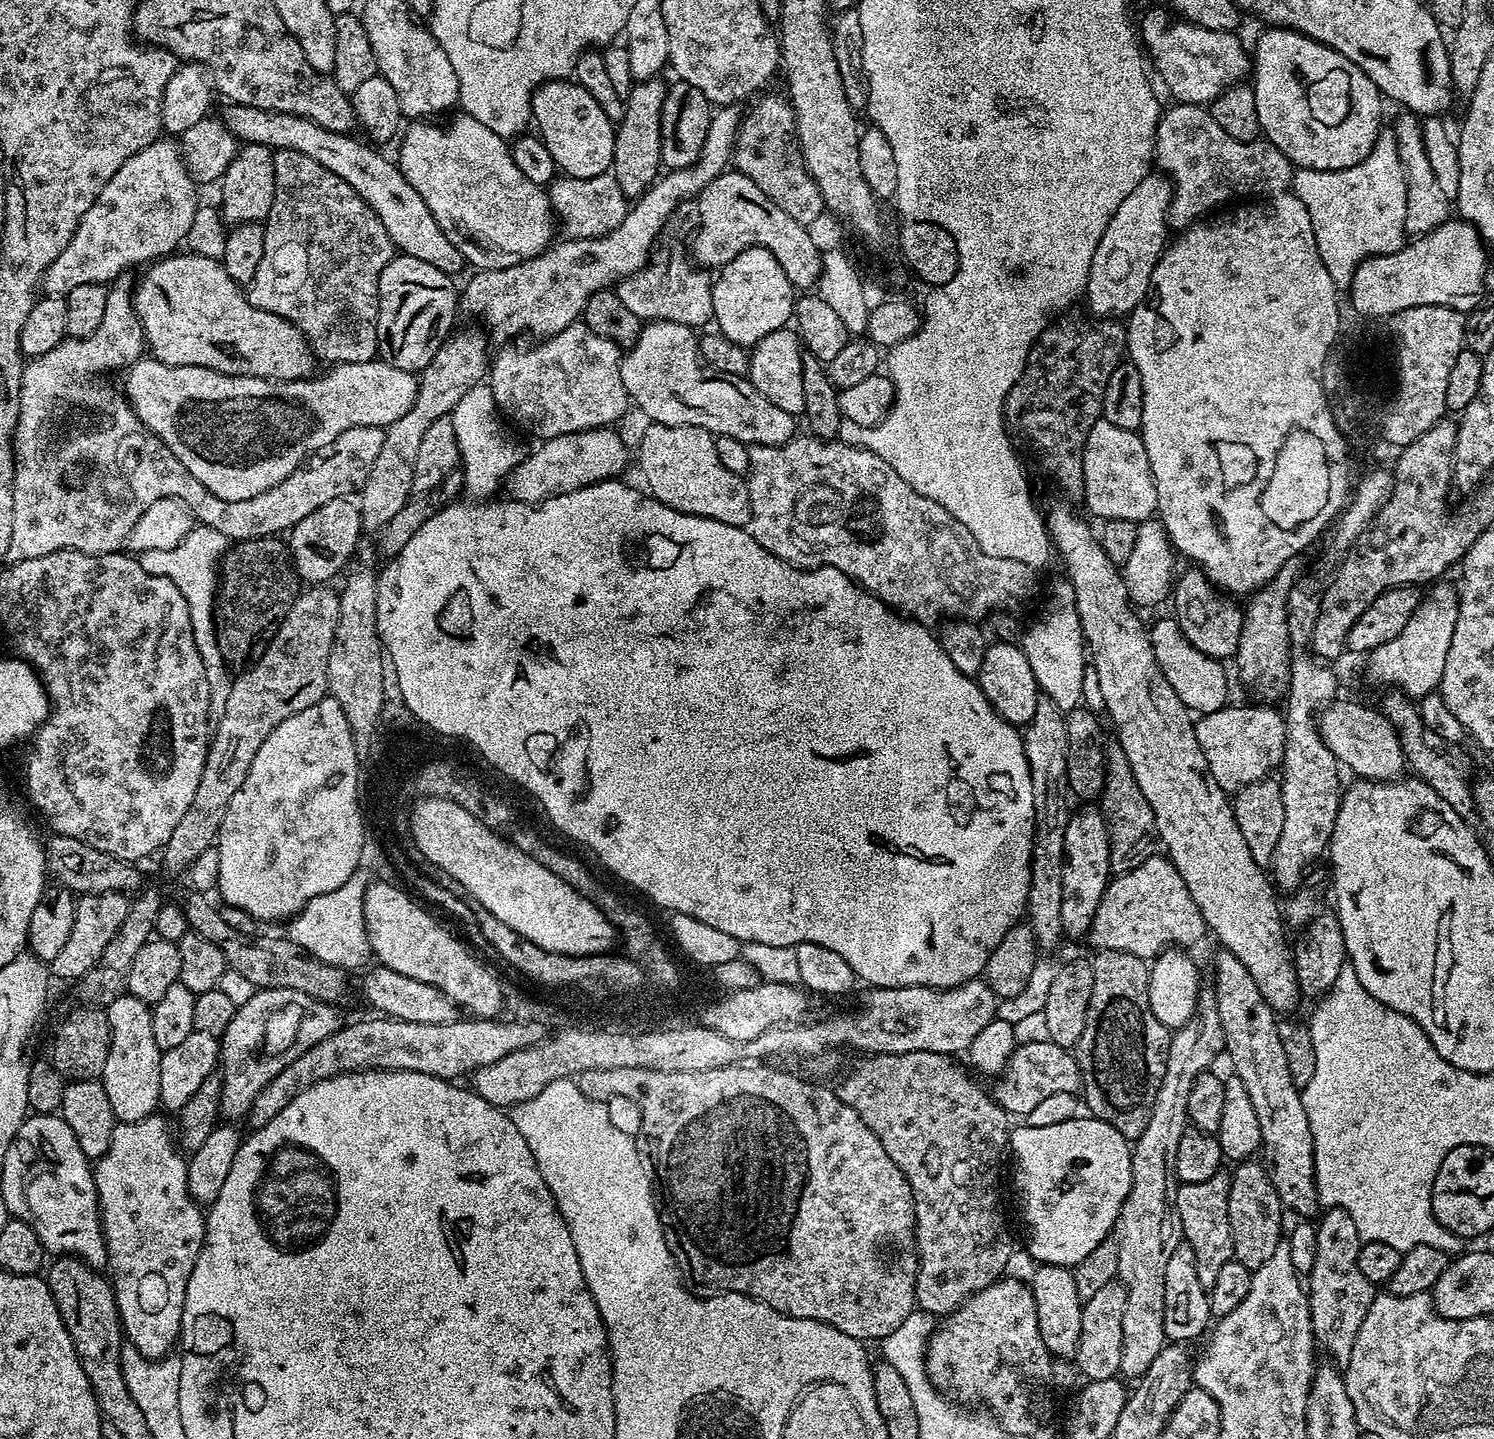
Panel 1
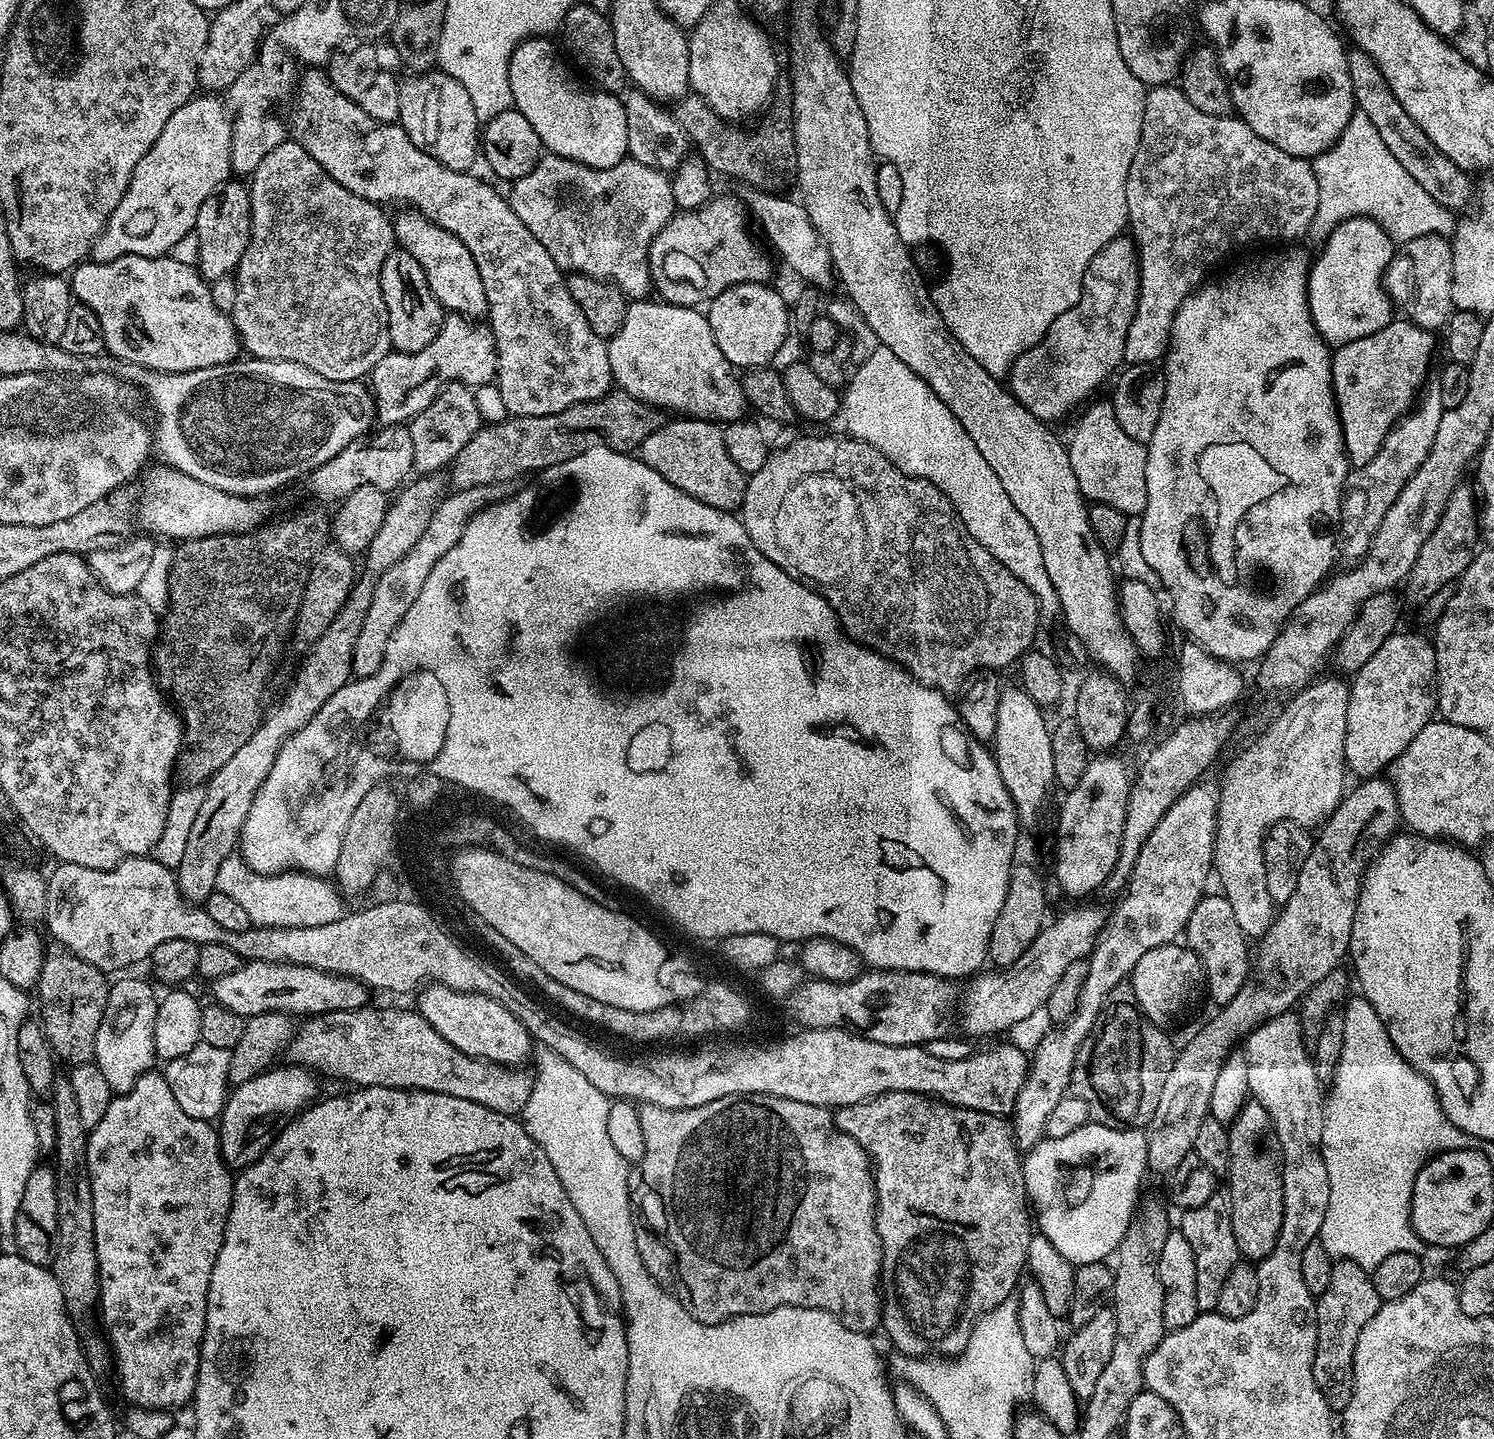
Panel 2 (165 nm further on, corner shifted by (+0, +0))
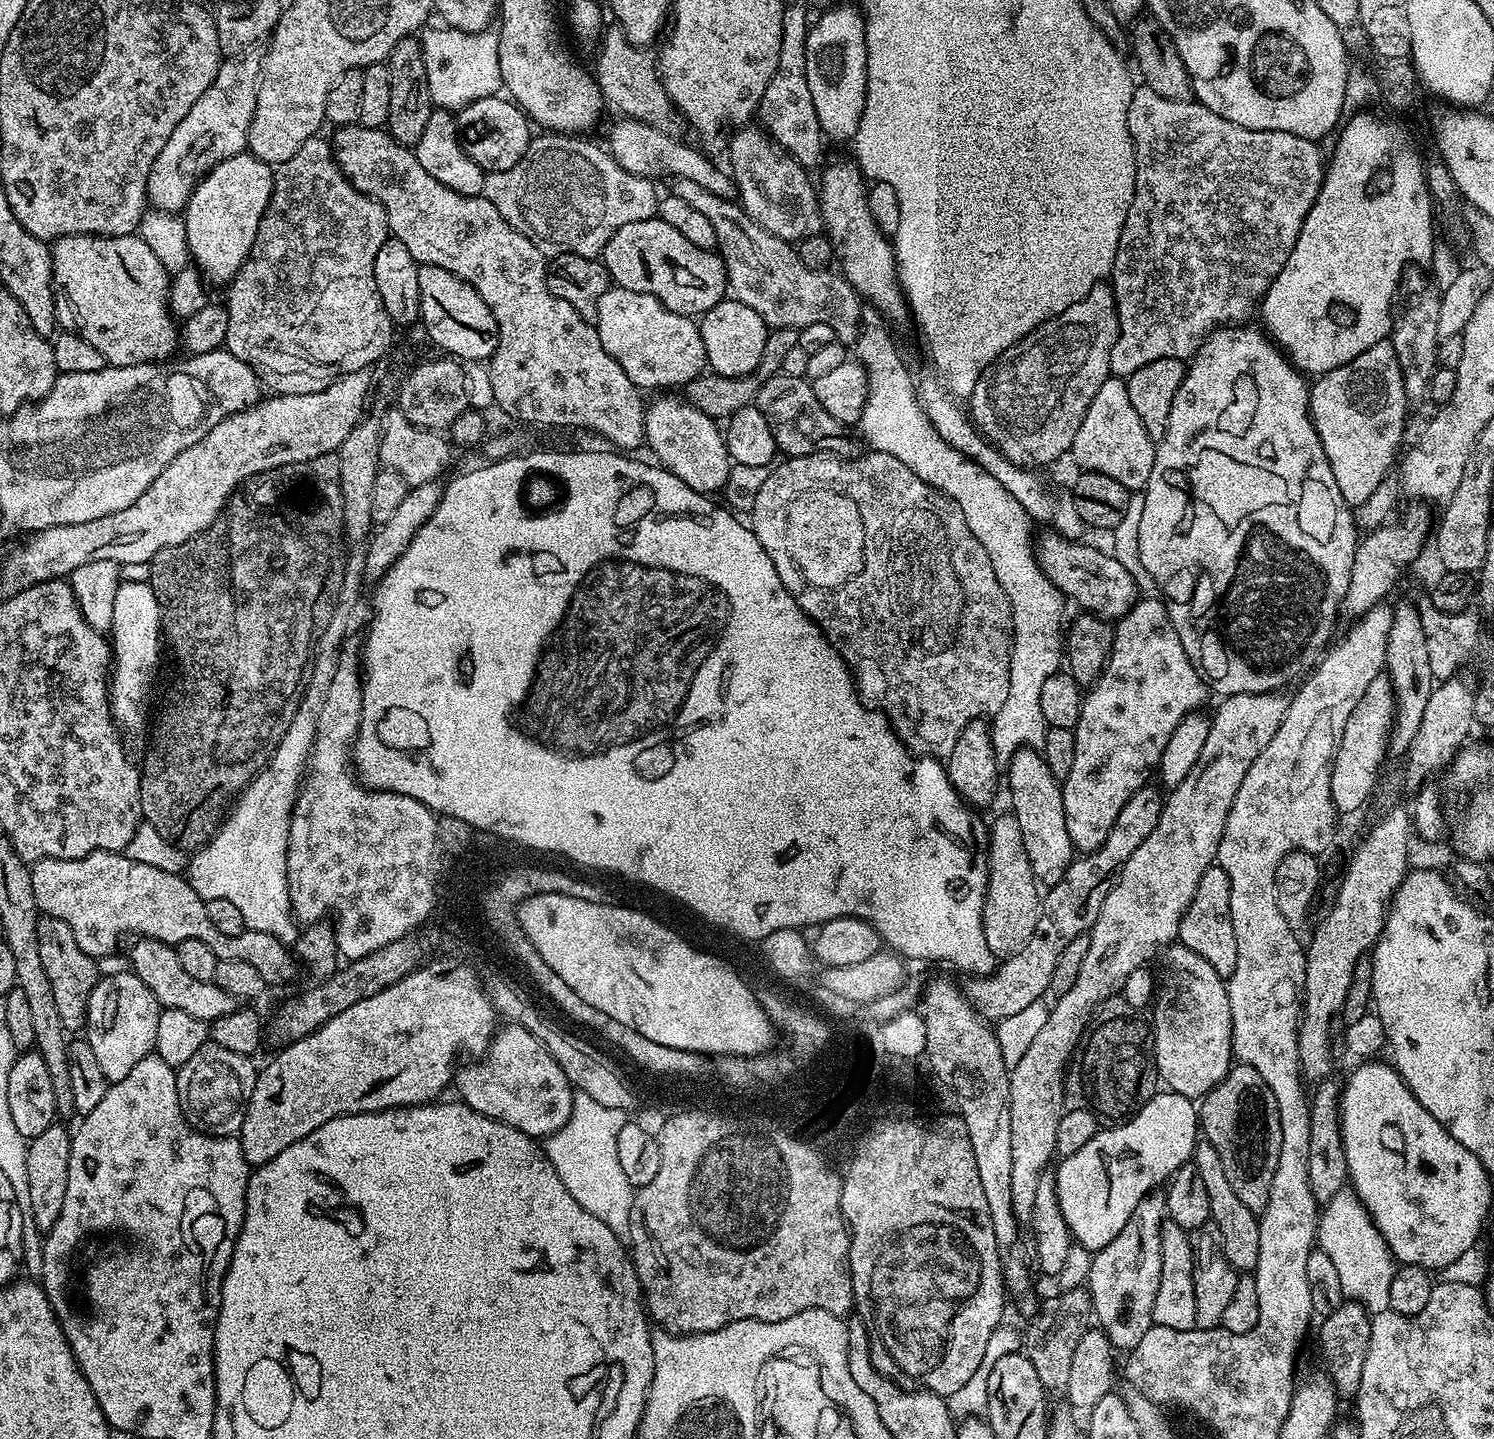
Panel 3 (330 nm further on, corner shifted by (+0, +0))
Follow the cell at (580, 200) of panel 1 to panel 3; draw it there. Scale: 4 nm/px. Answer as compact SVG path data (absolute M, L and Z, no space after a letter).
M536 134L526 154L510 170L489 172L482 195L546 258L569 252L599 257L620 226L650 219L658 212L653 181L636 176L603 147L576 134Z

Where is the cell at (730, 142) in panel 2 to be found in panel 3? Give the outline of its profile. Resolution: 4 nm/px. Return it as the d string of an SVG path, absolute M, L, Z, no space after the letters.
M612 26L601 35L598 41L600 53L596 56L594 75L596 85L604 95L605 101L616 108L621 108L625 117L646 122L654 126L659 132L667 136L679 137L682 117L676 110L676 105L666 94L664 84L660 80L657 61L651 51L645 50L641 45L631 44L624 29Z

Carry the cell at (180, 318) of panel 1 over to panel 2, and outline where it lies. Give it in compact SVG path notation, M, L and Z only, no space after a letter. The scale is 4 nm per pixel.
M170 254L166 256L123 256L122 258L114 258L111 262L81 262L72 269L70 283L73 297L79 303L90 306L90 310L94 310L94 314L98 314L98 322L102 322L102 334L104 335L107 355L117 356L117 361L125 364L137 364L139 368L146 368L149 372L189 372L210 366L231 364L241 355L240 335L236 333L231 315L218 310L218 306L214 306L209 281L205 280L193 265L178 262Z

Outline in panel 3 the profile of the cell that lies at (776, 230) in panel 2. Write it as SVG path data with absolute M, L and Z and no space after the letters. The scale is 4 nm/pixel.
M620 118L620 121L608 132L608 144L606 151L613 156L626 170L630 170L636 176L655 177L655 172L670 172L671 177L690 179L698 182L699 186L708 190L711 194L732 198L737 195L736 182L727 171L715 168L703 151L698 152L688 144L683 144L683 139L675 136L667 136L659 132L654 126L646 122L638 122L631 118Z

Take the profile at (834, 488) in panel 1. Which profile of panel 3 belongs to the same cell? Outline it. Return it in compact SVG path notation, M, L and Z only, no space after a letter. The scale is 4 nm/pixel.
M823 450L811 452L808 456L790 456L781 459L767 473L769 476L761 482L760 489L752 500L750 527L758 542L762 542L762 550L766 550L770 562L774 562L778 578L782 578L782 586L788 588L788 593L792 595L794 602L798 602L800 609L820 627L837 654L844 659L848 671L854 677L861 701L884 713L891 722L896 736L907 745L910 752L942 760L953 752L954 744L969 722L995 716L998 710L1002 710L1006 694L1010 694L1010 654L1012 653L1010 602L1002 586L998 586L994 566L990 566L990 554L986 554L978 538L970 534L970 526L966 526L966 517L962 515L962 510L958 510L954 501L942 495L934 486L922 482L922 478L918 478L918 474L910 470L910 466L902 466L898 458L871 450L865 453L865 456L860 456L857 460L834 456Z

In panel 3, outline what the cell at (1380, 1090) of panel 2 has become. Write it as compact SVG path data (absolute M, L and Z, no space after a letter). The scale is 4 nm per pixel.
M1351 1190L1340 1191L1338 1194L1334 1194L1334 1198L1329 1204L1323 1205L1318 1229L1318 1248L1319 1251L1325 1252L1333 1260L1347 1299L1355 1300L1370 1314L1389 1311L1390 1282L1394 1278L1397 1265L1394 1263L1394 1257L1388 1249L1387 1242L1376 1228L1372 1215L1364 1209L1364 1203L1356 1197L1355 1192Z

